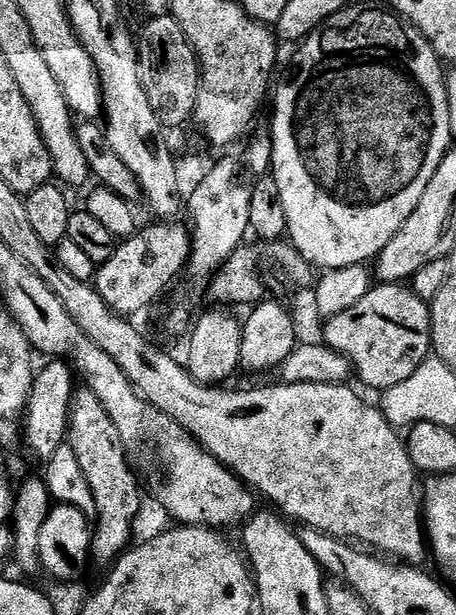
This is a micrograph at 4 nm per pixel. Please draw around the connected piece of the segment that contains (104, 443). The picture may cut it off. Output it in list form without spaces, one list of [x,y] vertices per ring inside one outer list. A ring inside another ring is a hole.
[[[86,387],[76,388],[75,396],[71,399],[69,443],[93,491],[95,516],[90,560],[107,567],[118,561],[132,544],[134,519],[145,497],[142,492],[139,493],[139,481],[134,473],[136,470],[129,460],[127,448],[121,443],[121,431],[117,431],[113,419],[109,419],[109,411],[101,407],[101,399],[97,399],[97,395],[93,395],[93,391]]]

